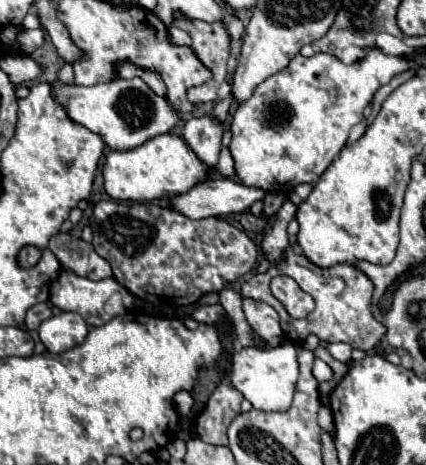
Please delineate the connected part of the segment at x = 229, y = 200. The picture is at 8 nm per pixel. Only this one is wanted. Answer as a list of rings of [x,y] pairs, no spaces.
[[[210,178],[198,182],[188,192],[172,196],[168,206],[186,218],[208,218],[226,216],[232,212],[248,210],[256,200],[264,198],[264,190],[248,188],[228,178]]]

